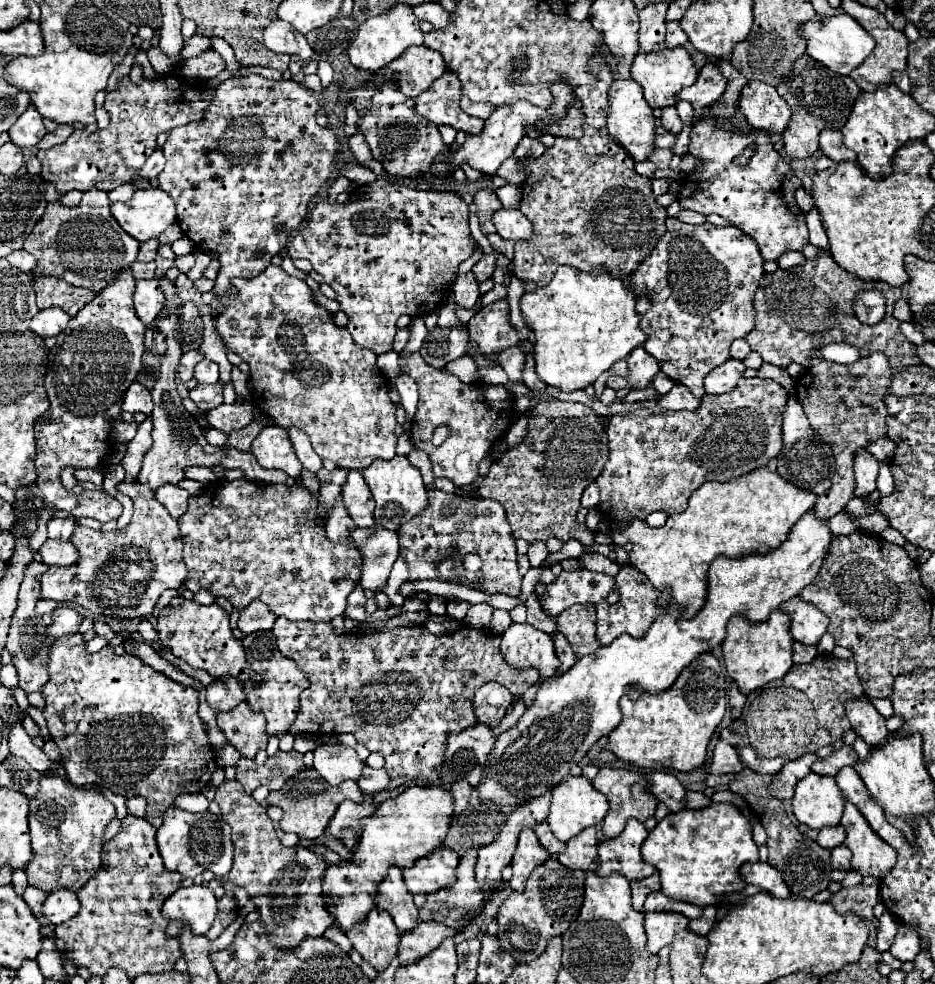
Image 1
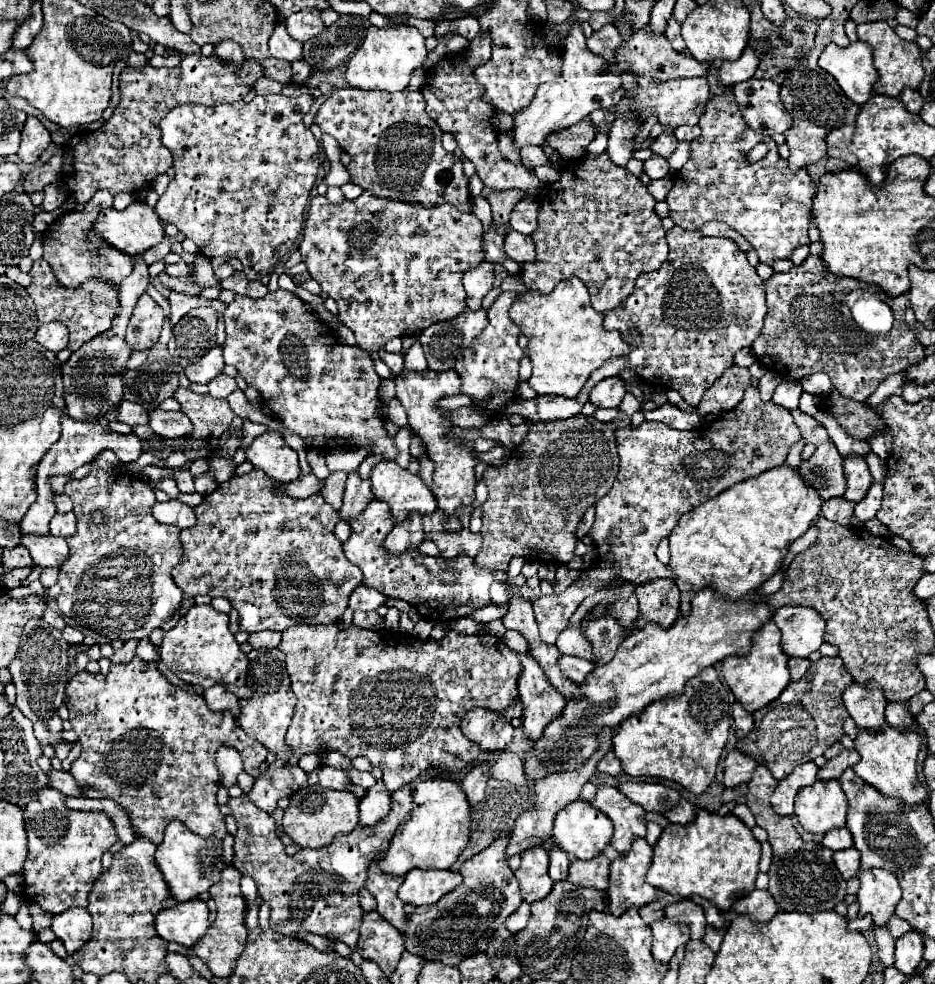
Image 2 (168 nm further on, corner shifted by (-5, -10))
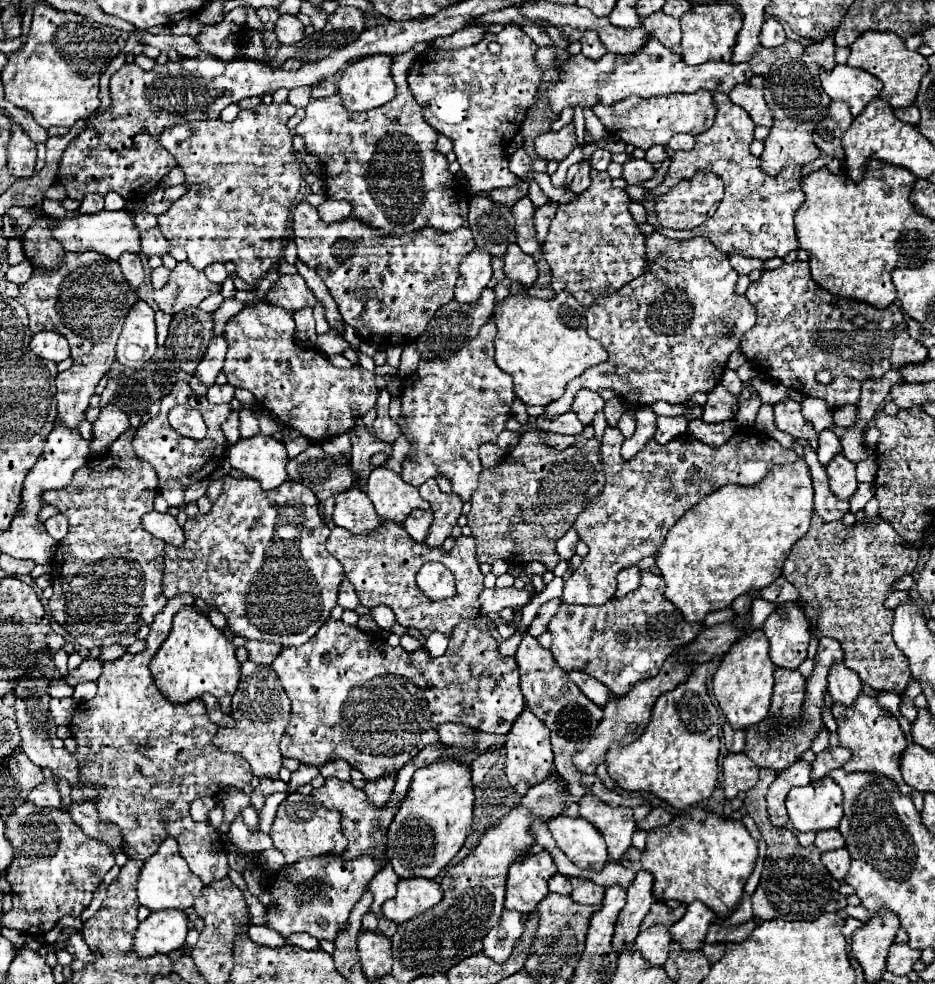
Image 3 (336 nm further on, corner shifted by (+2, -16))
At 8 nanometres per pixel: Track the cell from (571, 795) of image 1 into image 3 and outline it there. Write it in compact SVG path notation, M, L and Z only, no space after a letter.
M556 816L548 822L548 828L558 844L558 848L582 870L602 870L608 862L608 852L600 832L588 824L584 818Z

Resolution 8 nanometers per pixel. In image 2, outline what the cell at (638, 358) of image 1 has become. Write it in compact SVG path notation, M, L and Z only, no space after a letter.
M605 378L601 382L597 382L597 386L591 390L589 400L595 406L603 406L603 408L615 408L621 404L625 396L625 384L623 378Z

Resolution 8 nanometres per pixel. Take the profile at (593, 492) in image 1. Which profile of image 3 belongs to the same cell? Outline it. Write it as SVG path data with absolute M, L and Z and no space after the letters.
M570 528L558 542L556 542L556 554L560 560L570 560L576 554L576 544L578 544L578 534L574 528Z

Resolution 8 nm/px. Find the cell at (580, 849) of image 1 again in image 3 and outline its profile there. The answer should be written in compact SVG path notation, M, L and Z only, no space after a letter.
M570 878L572 882L572 900L578 904L600 904L604 898L604 888L582 878Z

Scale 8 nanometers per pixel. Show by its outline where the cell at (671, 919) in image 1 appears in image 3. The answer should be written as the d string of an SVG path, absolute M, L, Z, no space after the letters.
M652 926L648 930L642 930L636 938L634 950L642 954L646 964L650 966L662 966L668 958L670 948L670 932L666 926Z

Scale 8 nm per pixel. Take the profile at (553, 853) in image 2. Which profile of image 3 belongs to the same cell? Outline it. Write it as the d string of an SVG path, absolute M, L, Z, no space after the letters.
M556 874L556 876L552 876L552 880L548 882L548 890L550 892L558 892L558 894L570 894L572 892L572 884L570 884L570 880L566 878L566 876L562 876L562 874Z

